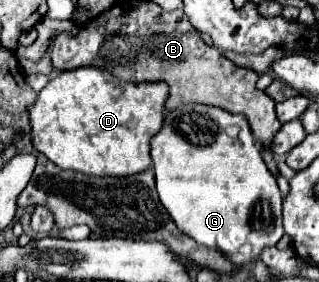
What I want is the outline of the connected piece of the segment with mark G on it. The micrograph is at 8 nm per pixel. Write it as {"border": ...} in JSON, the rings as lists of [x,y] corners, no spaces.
{"border":[[[181,106],[173,112],[165,110],[163,128],[151,138],[151,158],[157,180],[159,200],[177,224],[177,228],[195,242],[215,248],[237,266],[249,266],[261,260],[261,252],[275,246],[283,236],[281,224],[281,192],[275,176],[267,170],[261,150],[255,144],[247,118],[231,114],[215,106]]]}

